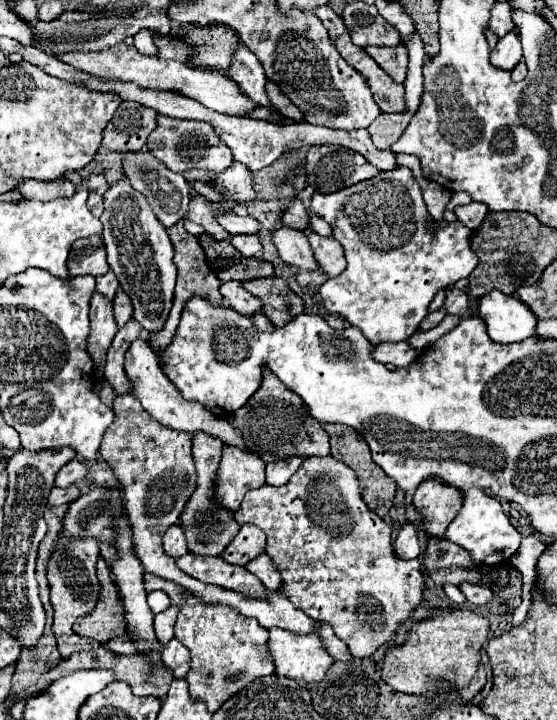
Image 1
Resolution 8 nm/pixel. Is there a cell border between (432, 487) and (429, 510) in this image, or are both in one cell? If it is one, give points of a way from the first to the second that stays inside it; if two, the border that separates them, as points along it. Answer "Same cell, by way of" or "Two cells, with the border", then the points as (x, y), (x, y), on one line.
Same cell, by way of (430, 509)

